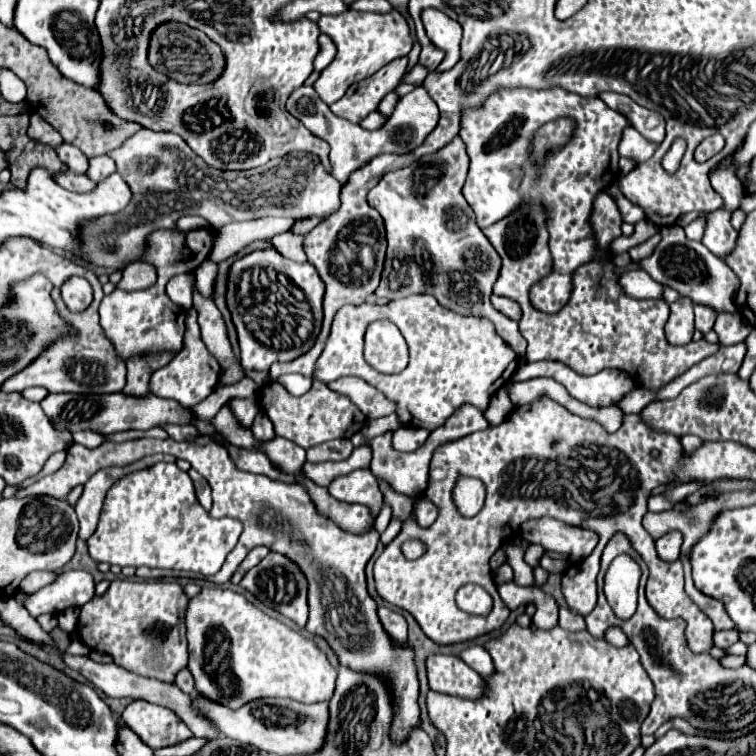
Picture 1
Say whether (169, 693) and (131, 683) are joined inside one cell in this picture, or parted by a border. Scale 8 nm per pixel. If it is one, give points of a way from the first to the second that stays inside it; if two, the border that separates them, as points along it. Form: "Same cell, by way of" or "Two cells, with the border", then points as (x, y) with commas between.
Same cell, by way of (150, 688)

